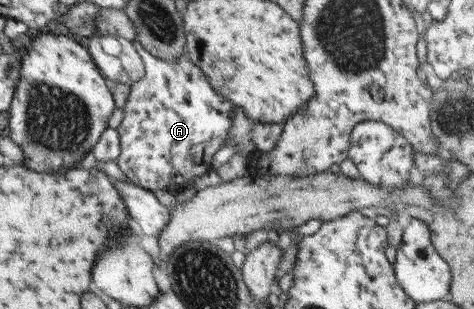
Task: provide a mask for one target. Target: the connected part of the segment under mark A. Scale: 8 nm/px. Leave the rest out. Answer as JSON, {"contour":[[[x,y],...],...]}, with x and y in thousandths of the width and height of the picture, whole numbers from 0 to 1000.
{"contour":[[[281,129],[281,152],[289,168],[289,178],[300,197],[304,233],[297,252],[274,275],[274,298],[259,337],[255,356],[259,362],[259,385],[251,401],[251,411],[243,417],[247,437],[251,437],[251,505],[247,505],[245,531],[259,563],[272,579],[276,595],[289,605],[310,612],[314,618],[346,615],[354,621],[373,621],[395,608],[407,608],[409,576],[424,570],[437,550],[445,550],[447,505],[454,492],[466,479],[466,463],[475,463],[475,443],[479,443],[479,417],[483,417],[487,382],[492,379],[492,337],[479,330],[470,311],[458,307],[449,285],[441,282],[435,249],[422,233],[416,214],[409,214],[390,181],[382,181],[369,204],[346,201],[333,194],[312,175],[289,136]]]}

